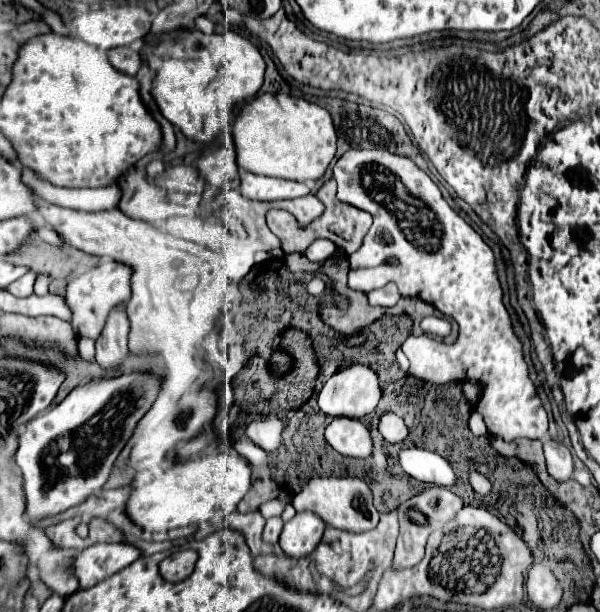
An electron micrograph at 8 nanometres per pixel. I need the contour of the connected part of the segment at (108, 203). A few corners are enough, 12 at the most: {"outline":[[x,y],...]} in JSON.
{"outline":[[22,168],[22,180],[50,204],[70,210],[114,210],[118,186],[58,188]]}

